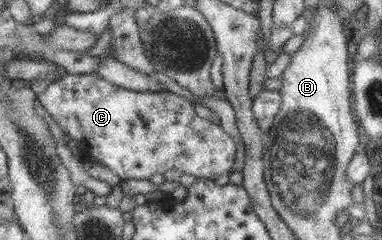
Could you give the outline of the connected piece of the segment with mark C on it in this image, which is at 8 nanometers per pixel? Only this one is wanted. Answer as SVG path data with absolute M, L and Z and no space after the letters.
M65 73L61 78L50 81L50 84L47 85L46 90L38 95L38 100L42 106L47 110L51 115L51 118L61 127L63 130L67 130L67 133L73 140L77 143L77 148L82 154L83 160L97 161L105 164L105 166L111 168L115 171L122 179L137 178L137 179L150 179L153 174L165 174L167 170L181 170L185 174L192 174L193 176L204 179L204 178L219 178L223 174L228 174L233 171L233 164L235 164L235 158L237 158L237 142L235 138L232 138L221 128L220 124L215 124L211 120L205 120L201 118L195 108L193 107L194 103L189 102L187 98L179 96L170 91L145 91L137 92L136 90L129 90L128 88L123 88L105 80L93 74L70 74Z

